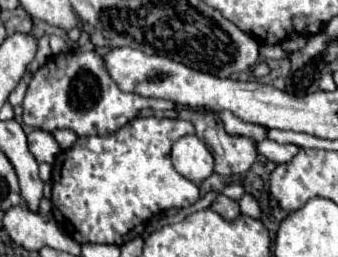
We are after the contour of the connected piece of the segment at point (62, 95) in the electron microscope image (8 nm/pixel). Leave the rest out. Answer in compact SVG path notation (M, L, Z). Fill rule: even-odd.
M68 51L52 57L44 67L40 67L24 97L24 123L36 129L72 129L78 135L108 135L116 133L128 121L132 121L140 109L174 109L176 103L166 99L146 99L134 93L124 93L118 89L110 73L106 71L104 57L92 51Z

